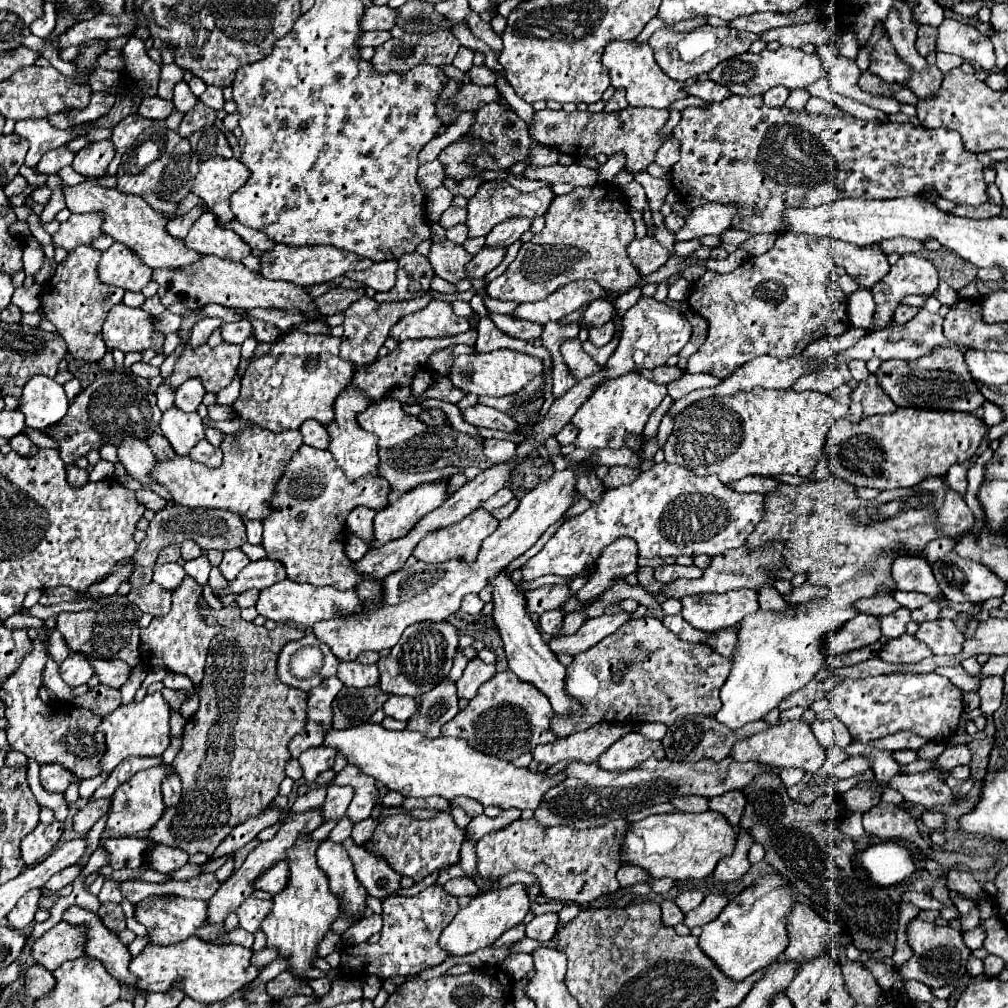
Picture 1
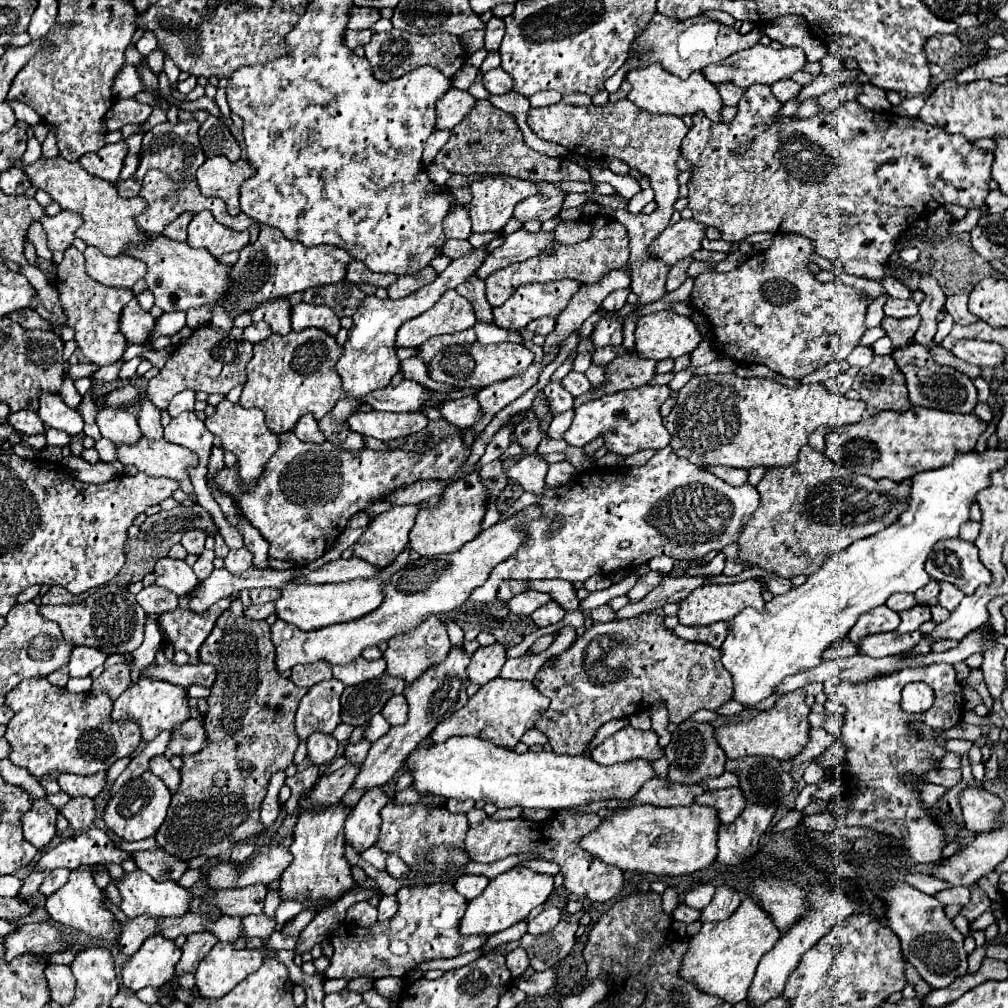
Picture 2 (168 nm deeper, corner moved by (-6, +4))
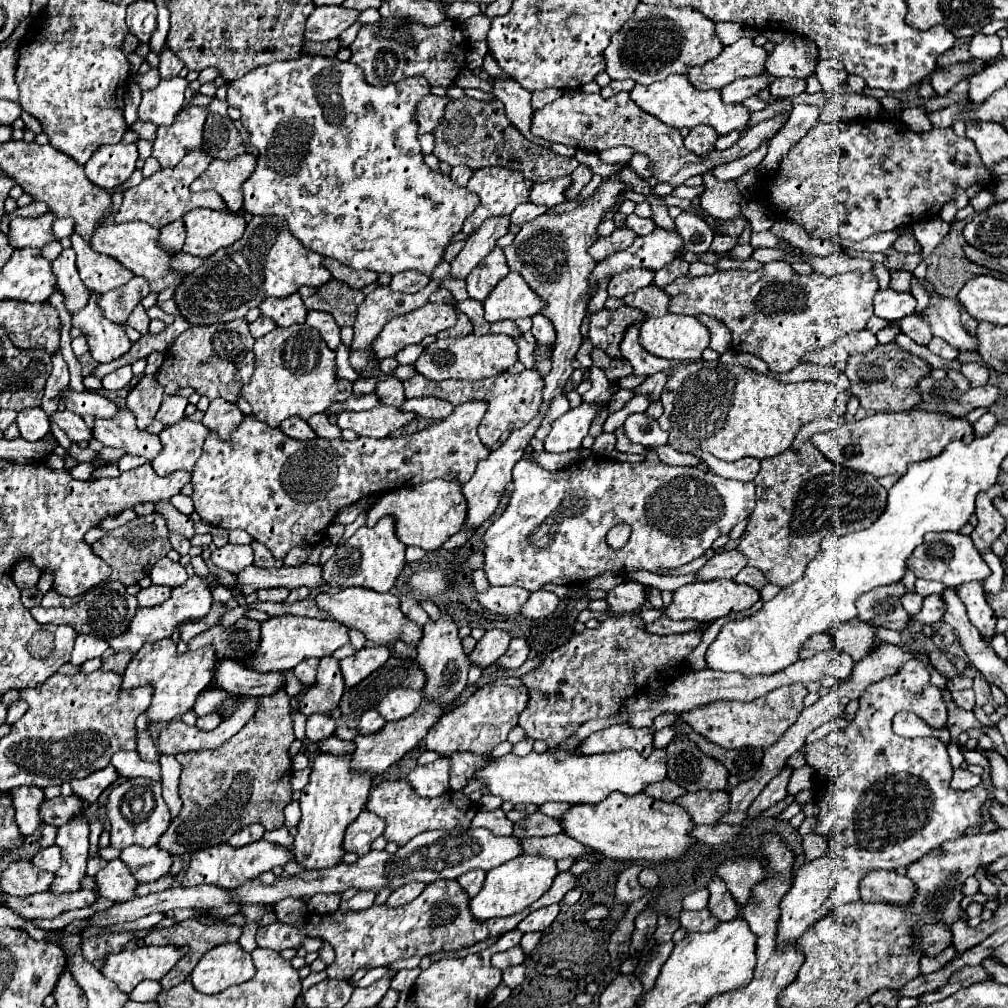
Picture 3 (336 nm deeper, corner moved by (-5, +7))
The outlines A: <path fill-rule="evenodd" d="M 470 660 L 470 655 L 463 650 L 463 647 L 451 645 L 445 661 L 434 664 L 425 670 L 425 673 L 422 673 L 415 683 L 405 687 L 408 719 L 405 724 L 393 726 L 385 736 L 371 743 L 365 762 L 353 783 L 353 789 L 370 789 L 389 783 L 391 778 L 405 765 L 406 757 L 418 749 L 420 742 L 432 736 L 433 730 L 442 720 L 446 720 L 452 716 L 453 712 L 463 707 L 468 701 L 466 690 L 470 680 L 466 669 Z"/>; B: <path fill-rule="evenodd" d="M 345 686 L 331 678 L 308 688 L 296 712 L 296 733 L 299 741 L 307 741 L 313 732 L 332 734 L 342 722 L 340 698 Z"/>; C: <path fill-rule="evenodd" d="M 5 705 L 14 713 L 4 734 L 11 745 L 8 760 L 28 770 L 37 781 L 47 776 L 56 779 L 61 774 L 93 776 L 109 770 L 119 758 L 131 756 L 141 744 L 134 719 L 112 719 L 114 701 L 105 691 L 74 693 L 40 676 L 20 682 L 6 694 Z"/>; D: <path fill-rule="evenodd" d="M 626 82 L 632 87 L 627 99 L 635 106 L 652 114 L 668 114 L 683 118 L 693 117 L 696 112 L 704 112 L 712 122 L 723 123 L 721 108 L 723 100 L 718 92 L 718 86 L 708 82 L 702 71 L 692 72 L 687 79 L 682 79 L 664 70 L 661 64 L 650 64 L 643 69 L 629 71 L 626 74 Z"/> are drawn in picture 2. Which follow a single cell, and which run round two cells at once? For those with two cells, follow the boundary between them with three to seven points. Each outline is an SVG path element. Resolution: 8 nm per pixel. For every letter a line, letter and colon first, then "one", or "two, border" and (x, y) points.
A: one
B: one
C: one
D: one

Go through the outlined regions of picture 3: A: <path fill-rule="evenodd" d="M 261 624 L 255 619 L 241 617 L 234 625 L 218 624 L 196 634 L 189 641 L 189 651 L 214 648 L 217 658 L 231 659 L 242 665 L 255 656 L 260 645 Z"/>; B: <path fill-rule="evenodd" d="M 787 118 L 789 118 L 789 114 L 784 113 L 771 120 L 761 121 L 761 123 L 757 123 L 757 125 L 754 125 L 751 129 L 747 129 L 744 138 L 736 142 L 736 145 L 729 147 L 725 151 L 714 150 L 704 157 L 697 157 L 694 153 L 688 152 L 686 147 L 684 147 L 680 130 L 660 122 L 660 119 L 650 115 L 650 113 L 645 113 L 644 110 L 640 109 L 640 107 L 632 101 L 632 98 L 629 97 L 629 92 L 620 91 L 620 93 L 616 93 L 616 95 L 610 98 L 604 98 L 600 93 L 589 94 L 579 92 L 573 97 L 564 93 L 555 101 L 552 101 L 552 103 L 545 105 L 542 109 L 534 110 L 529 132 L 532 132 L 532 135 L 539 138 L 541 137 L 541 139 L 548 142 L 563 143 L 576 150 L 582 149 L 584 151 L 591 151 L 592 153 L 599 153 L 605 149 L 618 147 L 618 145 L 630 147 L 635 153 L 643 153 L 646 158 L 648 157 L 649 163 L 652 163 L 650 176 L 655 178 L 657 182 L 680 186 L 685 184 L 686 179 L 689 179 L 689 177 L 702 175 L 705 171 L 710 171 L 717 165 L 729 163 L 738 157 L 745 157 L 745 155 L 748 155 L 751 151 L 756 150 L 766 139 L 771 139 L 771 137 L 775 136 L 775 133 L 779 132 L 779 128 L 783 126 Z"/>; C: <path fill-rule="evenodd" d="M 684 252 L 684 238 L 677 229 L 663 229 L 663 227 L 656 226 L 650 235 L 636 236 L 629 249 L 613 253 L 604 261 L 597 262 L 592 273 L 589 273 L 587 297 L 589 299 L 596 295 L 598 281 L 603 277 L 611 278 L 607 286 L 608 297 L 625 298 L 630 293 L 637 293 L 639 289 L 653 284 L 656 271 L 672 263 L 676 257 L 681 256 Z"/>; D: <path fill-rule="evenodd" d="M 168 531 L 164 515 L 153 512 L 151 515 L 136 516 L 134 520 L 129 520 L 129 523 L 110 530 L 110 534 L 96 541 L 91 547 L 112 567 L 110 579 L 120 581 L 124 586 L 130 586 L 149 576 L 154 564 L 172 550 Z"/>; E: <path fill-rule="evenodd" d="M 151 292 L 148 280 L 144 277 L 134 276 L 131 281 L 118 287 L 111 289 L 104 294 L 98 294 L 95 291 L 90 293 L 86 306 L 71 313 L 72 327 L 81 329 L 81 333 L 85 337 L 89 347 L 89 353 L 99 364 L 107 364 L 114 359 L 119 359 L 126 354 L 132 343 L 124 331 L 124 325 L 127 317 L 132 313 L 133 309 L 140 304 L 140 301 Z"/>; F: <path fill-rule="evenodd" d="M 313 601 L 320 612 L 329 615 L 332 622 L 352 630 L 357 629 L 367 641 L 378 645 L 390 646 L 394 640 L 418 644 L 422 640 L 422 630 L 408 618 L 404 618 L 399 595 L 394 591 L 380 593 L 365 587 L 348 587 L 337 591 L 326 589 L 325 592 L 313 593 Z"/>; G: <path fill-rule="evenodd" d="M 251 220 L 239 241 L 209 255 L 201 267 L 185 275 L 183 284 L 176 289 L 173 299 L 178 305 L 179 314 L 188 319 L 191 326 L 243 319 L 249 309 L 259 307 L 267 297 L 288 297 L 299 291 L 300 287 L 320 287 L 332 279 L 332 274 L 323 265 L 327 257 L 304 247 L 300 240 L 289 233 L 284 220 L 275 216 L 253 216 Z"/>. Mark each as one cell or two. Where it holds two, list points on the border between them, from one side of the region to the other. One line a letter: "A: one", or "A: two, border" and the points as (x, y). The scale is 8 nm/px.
A: one
B: one
C: two, border (654, 272), (648, 268), (631, 268), (611, 278)
D: one
E: two, border (101, 294), (98, 305), (104, 313), (112, 320), (124, 324)
F: one
G: one

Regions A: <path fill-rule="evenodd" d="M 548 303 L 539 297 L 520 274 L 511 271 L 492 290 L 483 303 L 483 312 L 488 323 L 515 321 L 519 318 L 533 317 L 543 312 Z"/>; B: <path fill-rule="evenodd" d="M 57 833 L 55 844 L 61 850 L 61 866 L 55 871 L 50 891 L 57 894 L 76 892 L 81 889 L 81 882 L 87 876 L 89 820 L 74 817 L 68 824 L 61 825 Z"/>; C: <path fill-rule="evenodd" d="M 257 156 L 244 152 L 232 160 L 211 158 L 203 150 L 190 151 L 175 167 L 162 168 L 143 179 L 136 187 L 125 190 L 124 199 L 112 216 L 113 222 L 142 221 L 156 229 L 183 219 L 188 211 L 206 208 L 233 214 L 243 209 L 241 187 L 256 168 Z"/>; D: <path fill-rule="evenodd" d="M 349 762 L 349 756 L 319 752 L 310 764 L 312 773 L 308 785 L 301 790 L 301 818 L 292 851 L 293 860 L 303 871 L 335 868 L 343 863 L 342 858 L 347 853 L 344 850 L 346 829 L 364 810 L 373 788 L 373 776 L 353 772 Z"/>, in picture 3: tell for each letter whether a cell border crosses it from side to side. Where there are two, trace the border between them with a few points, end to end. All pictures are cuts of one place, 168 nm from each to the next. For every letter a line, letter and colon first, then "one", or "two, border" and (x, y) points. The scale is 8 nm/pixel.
A: one
B: one
C: two, border (213, 158), (191, 183), (190, 189), (196, 192), (214, 191), (233, 212)
D: one

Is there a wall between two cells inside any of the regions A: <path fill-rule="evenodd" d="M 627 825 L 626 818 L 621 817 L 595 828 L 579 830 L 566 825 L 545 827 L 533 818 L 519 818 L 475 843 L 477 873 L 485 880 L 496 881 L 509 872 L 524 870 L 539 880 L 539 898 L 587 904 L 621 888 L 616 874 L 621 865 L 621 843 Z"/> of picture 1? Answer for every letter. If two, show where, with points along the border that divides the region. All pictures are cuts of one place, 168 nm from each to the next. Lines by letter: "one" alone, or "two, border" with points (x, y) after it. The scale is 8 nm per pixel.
A: one

